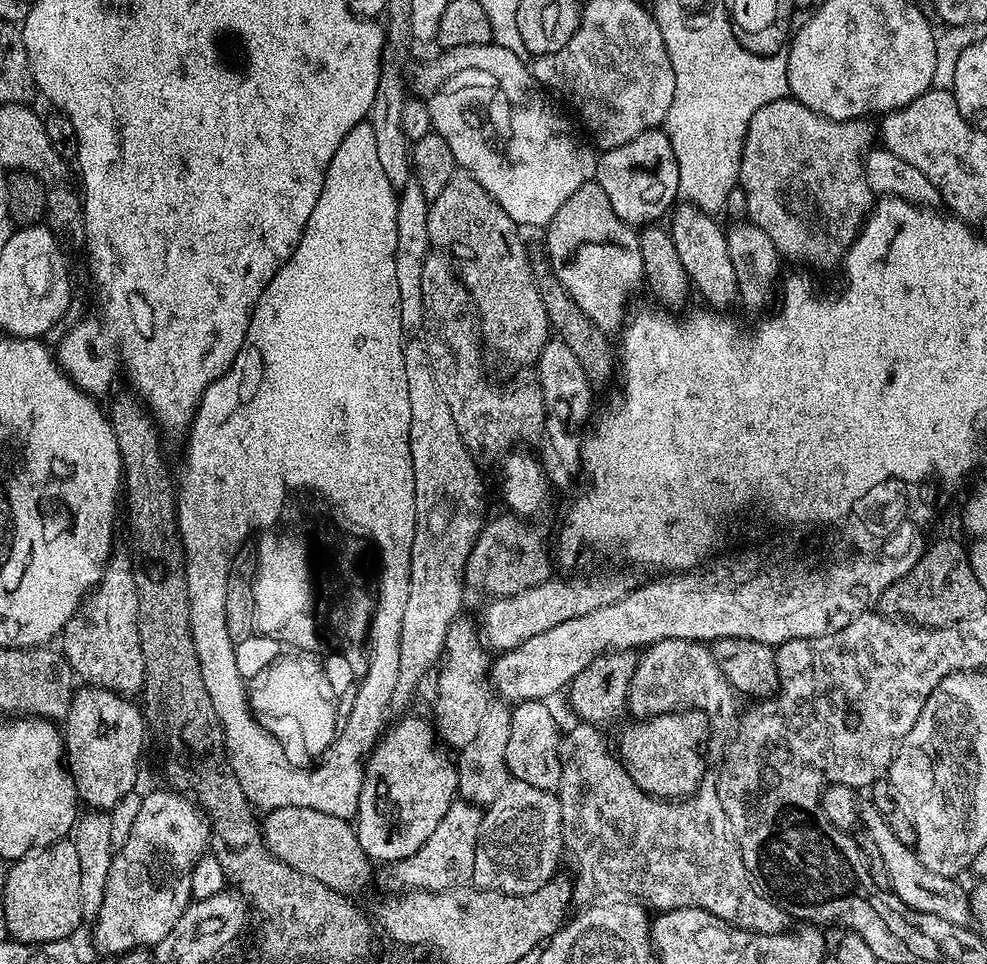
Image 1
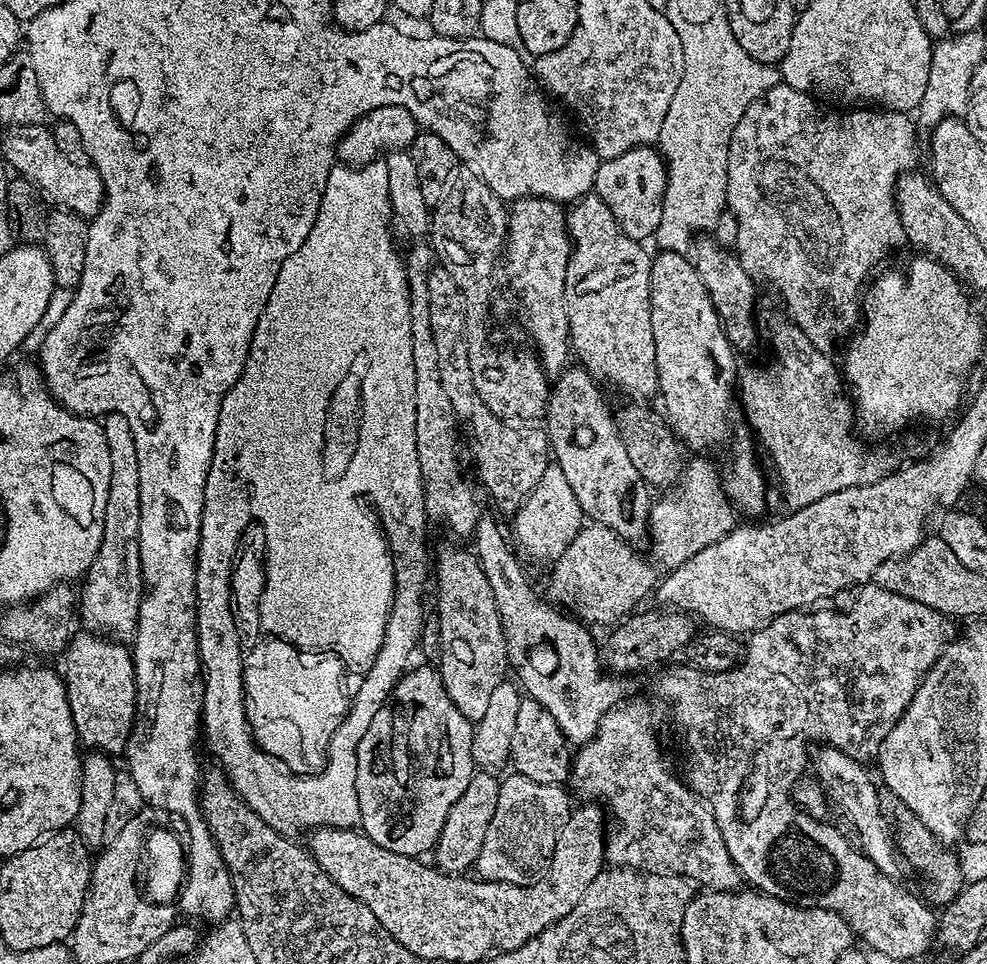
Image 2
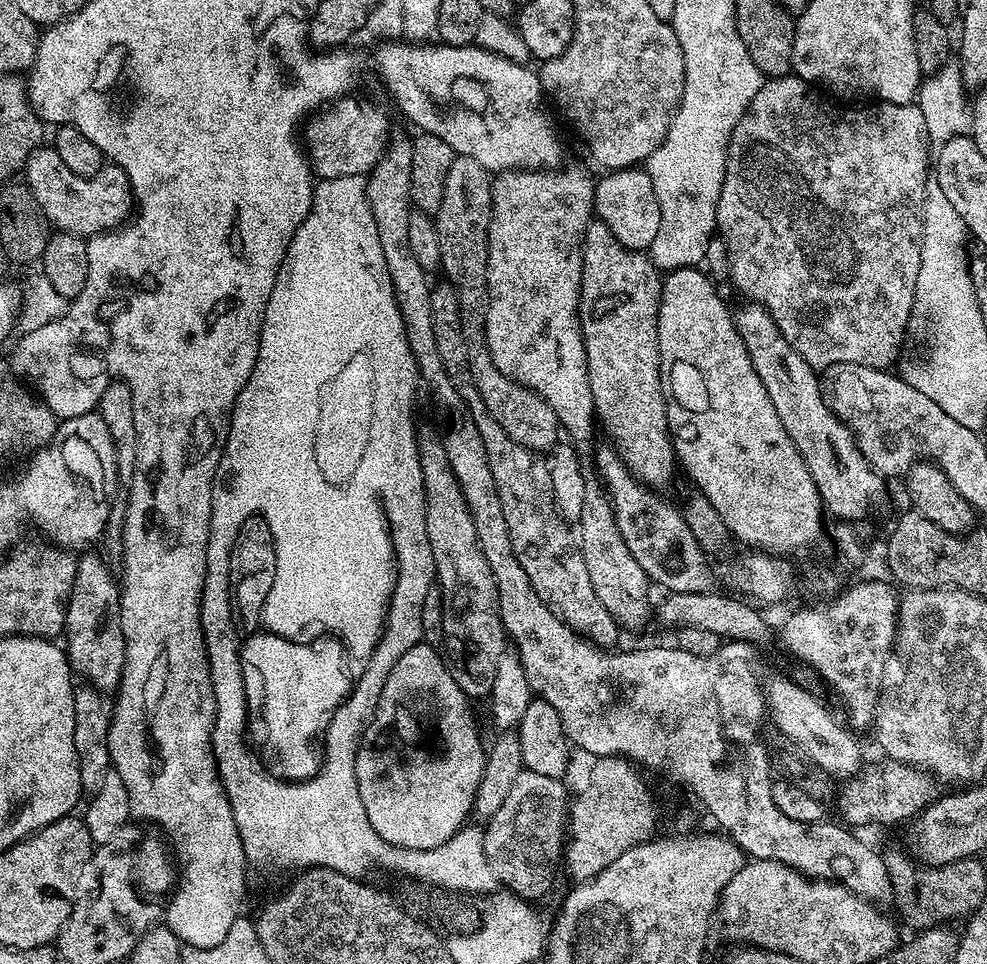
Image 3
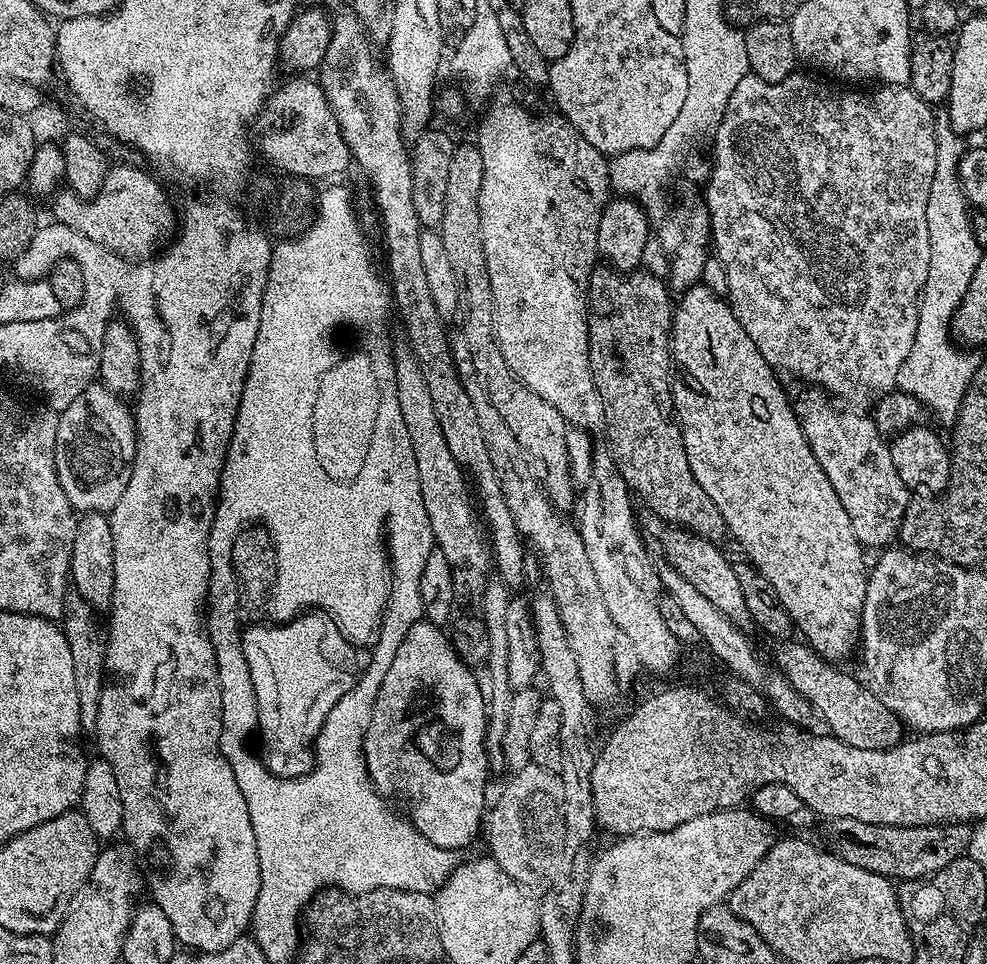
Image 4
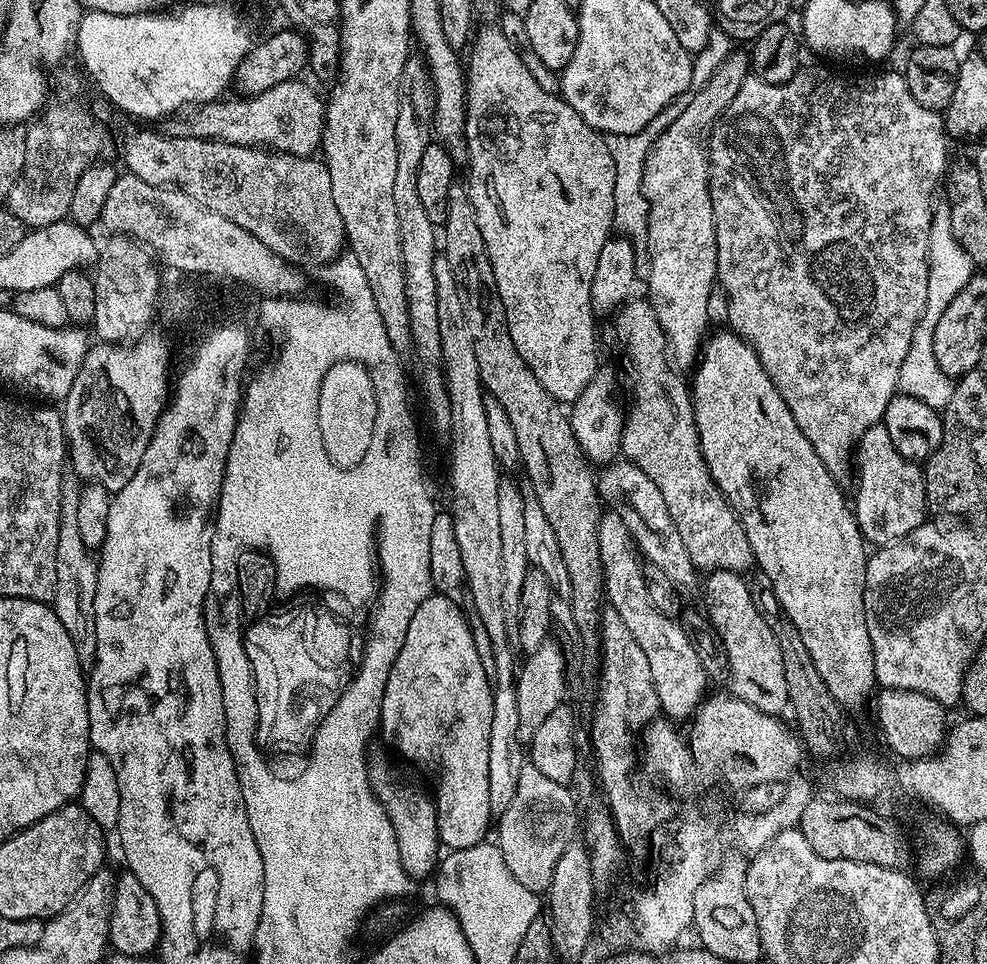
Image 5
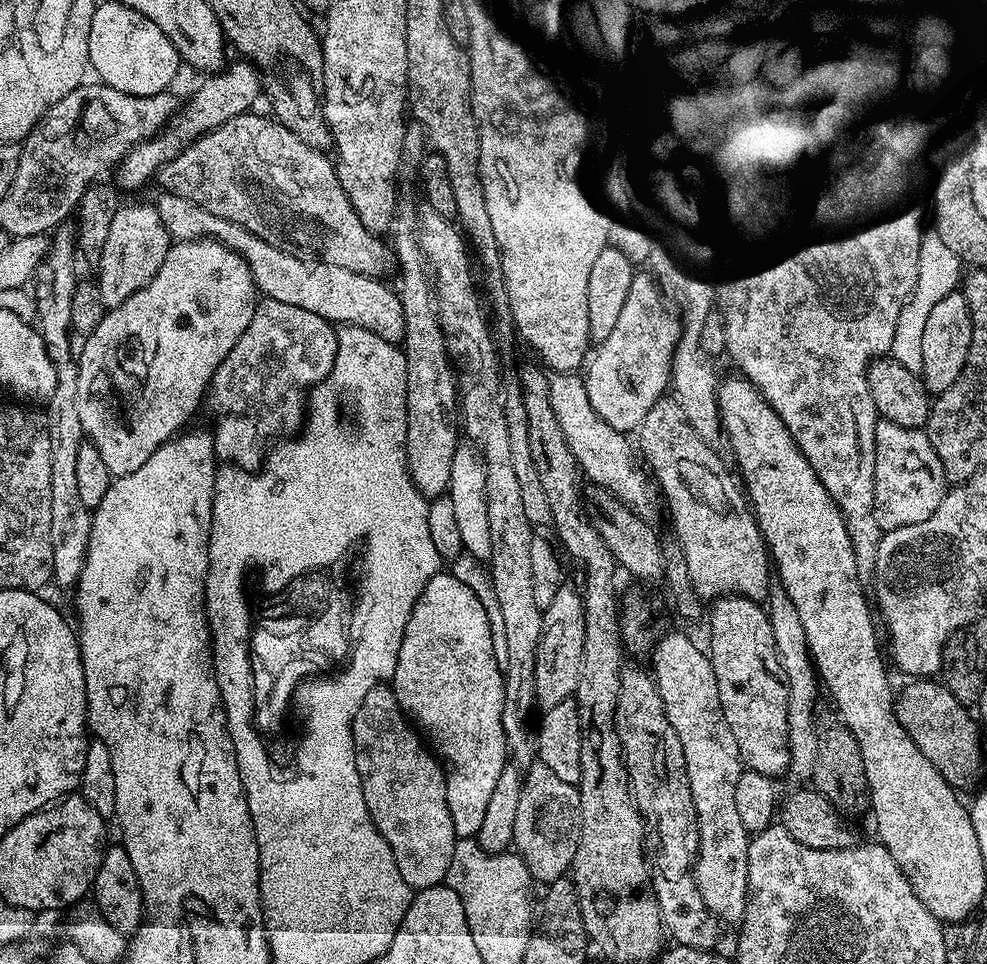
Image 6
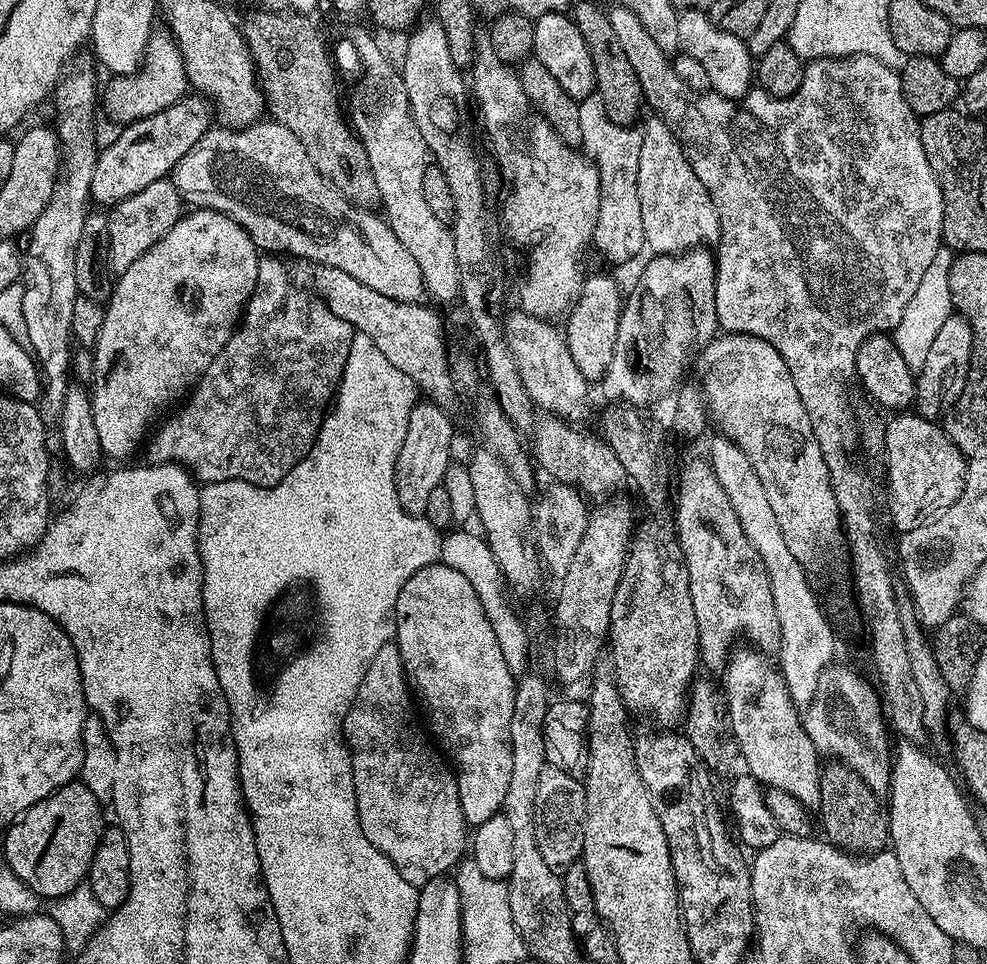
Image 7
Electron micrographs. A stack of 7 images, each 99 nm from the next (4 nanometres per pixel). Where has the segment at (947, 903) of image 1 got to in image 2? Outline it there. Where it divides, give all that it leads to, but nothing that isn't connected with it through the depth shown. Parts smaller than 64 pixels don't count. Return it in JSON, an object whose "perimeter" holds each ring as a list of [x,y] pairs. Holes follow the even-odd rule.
{"perimeter":[[[817,747],[814,752],[814,768],[815,764],[814,775],[824,785],[829,801],[835,807],[837,804],[838,807],[842,808],[853,826],[856,827],[864,855],[870,858],[870,862],[874,862],[874,866],[878,866],[878,870],[882,870],[882,874],[893,878],[899,877],[902,857],[896,848],[894,831],[892,832],[887,818],[884,817],[884,808],[880,805],[881,789],[878,787],[874,776],[874,781],[872,781],[871,774],[864,769],[867,767],[861,761],[850,758],[845,752],[837,748]]]}

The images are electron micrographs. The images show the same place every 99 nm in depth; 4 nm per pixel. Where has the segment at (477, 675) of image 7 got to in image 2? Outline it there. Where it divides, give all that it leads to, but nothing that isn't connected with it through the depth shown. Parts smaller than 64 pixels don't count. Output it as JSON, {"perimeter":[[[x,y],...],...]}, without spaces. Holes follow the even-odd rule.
{"perimeter":[[[409,667],[401,675],[382,710],[374,714],[370,730],[362,734],[362,742],[356,747],[359,827],[364,835],[378,842],[378,846],[386,846],[386,850],[394,850],[394,854],[417,858],[423,857],[423,852],[431,853],[435,849],[446,814],[450,814],[450,806],[462,798],[466,786],[470,786],[472,773],[478,768],[472,758],[473,721],[467,720],[462,710],[450,702],[450,694],[446,694],[439,671],[435,667],[421,667]]]}

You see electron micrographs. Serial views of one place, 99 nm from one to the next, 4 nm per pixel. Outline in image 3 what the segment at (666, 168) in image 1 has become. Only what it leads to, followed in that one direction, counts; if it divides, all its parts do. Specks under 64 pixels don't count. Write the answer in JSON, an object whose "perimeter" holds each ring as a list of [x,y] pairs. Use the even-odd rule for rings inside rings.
{"perimeter":[[[643,167],[617,168],[603,173],[601,180],[595,181],[594,202],[592,211],[595,219],[604,224],[622,246],[635,252],[644,252],[658,235],[658,226],[662,226],[662,210],[658,210],[658,194],[654,194],[654,182],[650,182],[650,174]]]}

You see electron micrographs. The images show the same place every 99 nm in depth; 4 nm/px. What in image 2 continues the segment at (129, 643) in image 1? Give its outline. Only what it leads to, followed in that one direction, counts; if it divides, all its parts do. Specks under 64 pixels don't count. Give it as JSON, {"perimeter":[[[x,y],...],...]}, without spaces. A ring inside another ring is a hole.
{"perimeter":[[[117,412],[103,417],[102,427],[106,438],[106,450],[110,450],[110,490],[106,490],[106,510],[102,518],[102,542],[98,554],[82,577],[84,589],[78,592],[78,620],[89,632],[97,633],[113,642],[128,642],[136,635],[138,610],[144,597],[144,579],[138,550],[138,526],[142,506],[138,490],[138,446],[134,446],[134,430],[126,418]]]}

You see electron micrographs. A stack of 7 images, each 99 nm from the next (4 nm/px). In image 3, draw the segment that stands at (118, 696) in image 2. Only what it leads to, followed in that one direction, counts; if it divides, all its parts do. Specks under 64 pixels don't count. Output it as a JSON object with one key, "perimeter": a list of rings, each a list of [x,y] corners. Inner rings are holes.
{"perimeter":[[[96,550],[85,551],[76,561],[74,586],[68,599],[63,635],[68,636],[66,651],[73,673],[77,677],[85,676],[88,679],[85,681],[97,692],[108,694],[120,687],[126,658],[120,587],[117,581],[112,581],[112,572],[107,564],[109,561],[99,551],[92,551]]]}

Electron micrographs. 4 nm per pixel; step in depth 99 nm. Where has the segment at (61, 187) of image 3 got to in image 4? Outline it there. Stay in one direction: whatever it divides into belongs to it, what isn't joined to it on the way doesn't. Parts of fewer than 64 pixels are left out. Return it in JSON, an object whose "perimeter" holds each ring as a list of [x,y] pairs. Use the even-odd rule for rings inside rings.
{"perimeter":[[[120,164],[109,167],[106,182],[102,182],[102,190],[91,198],[85,198],[71,190],[60,190],[51,197],[52,212],[55,223],[70,226],[78,234],[90,238],[90,242],[98,242],[98,246],[106,246],[114,254],[133,262],[152,259],[173,239],[178,228],[178,212],[172,209],[172,200],[164,193],[164,188],[148,172],[135,168],[132,164]]]}

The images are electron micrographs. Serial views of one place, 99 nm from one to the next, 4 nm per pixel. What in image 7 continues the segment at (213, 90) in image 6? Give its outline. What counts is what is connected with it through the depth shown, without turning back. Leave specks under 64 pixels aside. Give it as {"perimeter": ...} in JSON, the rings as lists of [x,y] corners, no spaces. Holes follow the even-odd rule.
{"perimeter":[[[199,94],[183,96],[174,106],[166,106],[158,114],[150,114],[141,120],[125,124],[120,133],[99,149],[96,158],[96,173],[92,183],[92,200],[95,203],[115,206],[126,198],[146,190],[150,182],[165,179],[178,161],[190,154],[190,146],[202,138],[214,124],[214,108]]]}

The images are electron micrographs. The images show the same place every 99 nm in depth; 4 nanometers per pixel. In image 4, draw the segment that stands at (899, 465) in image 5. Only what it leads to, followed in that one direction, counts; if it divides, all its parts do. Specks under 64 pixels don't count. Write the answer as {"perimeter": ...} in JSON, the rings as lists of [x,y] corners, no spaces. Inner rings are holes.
{"perimeter":[[[804,386],[801,389],[794,396],[796,417],[800,419],[810,450],[814,450],[814,458],[818,458],[818,466],[822,466],[826,478],[830,478],[830,486],[834,486],[834,494],[838,494],[838,502],[842,502],[850,518],[850,526],[854,526],[858,542],[868,550],[880,550],[891,545],[899,537],[903,516],[910,505],[910,489],[902,482],[902,478],[898,478],[898,470],[894,470],[889,441],[880,433],[871,415],[859,416],[856,412],[843,412],[835,408],[832,405],[835,404],[833,397],[815,386]]]}

